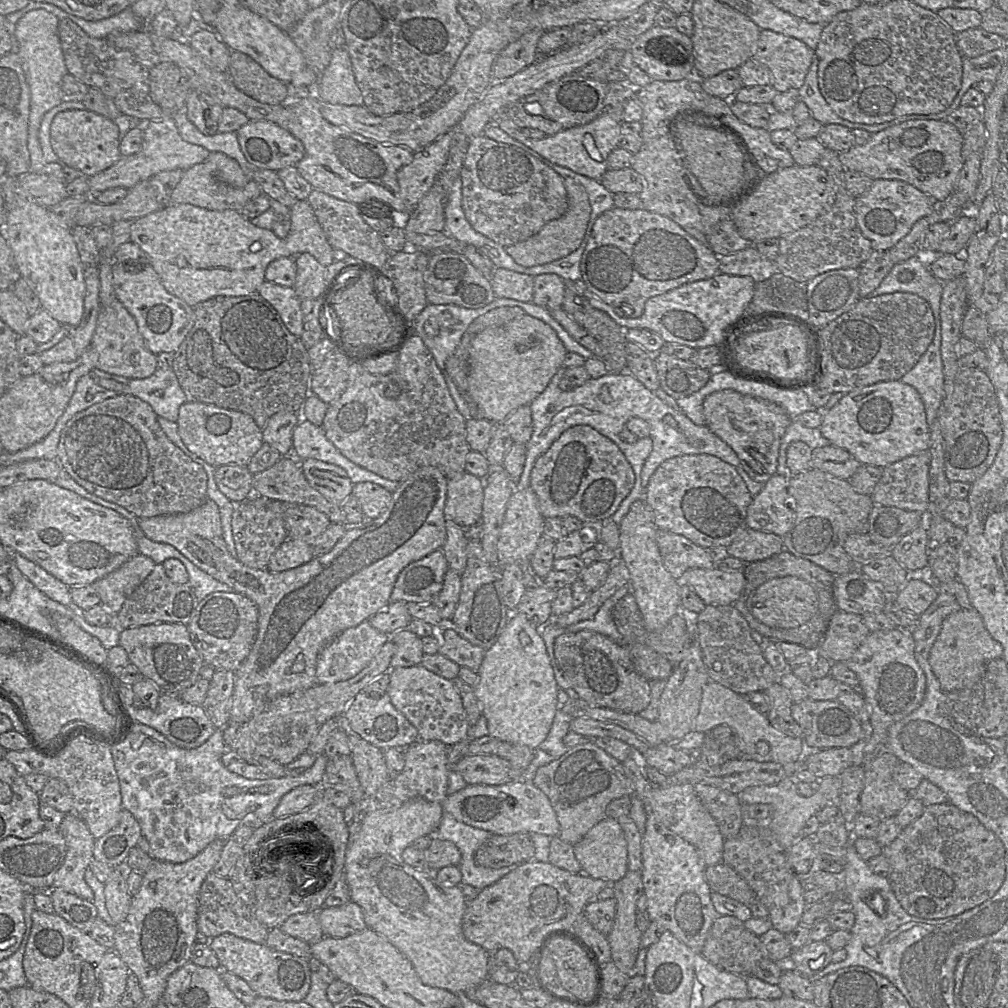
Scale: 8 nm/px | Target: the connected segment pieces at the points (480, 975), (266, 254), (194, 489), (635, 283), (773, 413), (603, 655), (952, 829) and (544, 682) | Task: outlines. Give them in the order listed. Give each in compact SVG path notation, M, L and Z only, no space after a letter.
M413 799L393 808L368 807L358 832L349 835L344 878L349 887L351 901L362 910L366 928L377 932L397 948L411 962L423 984L465 994L489 979L489 953L467 941L463 935L462 918L467 902L460 886L443 885L437 882L434 873L418 871L402 859L403 851L412 846L417 838L435 834L443 815L442 804L425 799Z
M298 200L290 208L290 229L285 238L277 237L273 230L255 226L236 210L218 211L191 204L167 204L164 208L135 220L130 240L141 248L165 289L192 308L214 297L239 297L258 292L266 281L265 270L268 264L280 257L310 253L325 267L334 262L334 249L307 200Z
M117 394L113 398L106 399L100 403L75 414L63 429L57 448L57 459L62 468L78 484L88 492L101 497L104 500L120 505L133 513L138 518L151 518L160 515L184 514L201 506L207 498L207 474L203 467L194 462L180 448L178 448L161 429L158 423L158 415L152 407L143 400L131 394Z
M613 207L603 212L594 222L581 259L582 280L590 294L614 308L621 317L638 318L646 301L683 284L709 279L719 273L719 256L707 243L688 234L671 219L644 209Z
M724 389L704 399L703 414L706 426L734 450L753 480L766 483L776 474L780 442L792 422L784 408L768 400Z
M591 630L565 631L555 638L554 657L572 689L590 706L639 714L650 702L650 684L634 668L628 649Z
M950 802L929 805L924 808L923 814L914 822L906 826L897 838L882 848L882 854L889 863L888 880L890 886L903 909L912 916L923 919L943 919L959 915L990 899L1001 887L1005 878L1005 847L1002 841L971 813L964 812Z
M510 612L507 624L497 641L486 650L477 672L479 679L474 692L487 720L488 735L510 744L539 748L559 709L559 687L540 629L525 614Z

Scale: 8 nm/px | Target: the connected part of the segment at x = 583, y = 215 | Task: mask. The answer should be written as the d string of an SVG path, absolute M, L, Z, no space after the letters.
M563 177L563 183L568 196L568 208L565 214L546 223L537 234L506 247L506 252L521 266L532 267L556 261L572 253L581 245L591 214L588 193L584 186L573 178Z

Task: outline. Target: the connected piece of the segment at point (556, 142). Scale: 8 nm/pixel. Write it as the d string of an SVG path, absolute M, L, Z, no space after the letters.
M622 108L603 112L591 122L547 135L543 139L532 139L524 135L521 128L516 126L508 115L508 111L499 113L493 123L499 126L512 138L522 142L554 164L568 168L578 174L600 180L608 170L608 156L618 147L620 126L623 123Z

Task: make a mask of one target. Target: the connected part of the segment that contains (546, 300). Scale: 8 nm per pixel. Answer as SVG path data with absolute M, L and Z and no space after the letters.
M547 273L535 276L532 303L550 311L563 308L566 283L557 274Z

